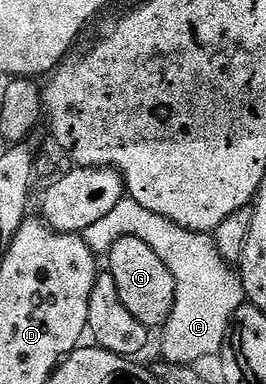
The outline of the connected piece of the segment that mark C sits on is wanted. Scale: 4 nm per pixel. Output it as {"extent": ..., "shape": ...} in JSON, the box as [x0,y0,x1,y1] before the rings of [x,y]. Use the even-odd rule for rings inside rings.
{"extent":[81,199,245,366],"shape":[[[124,199],[81,236],[96,255],[106,255],[122,237],[141,239],[169,267],[175,284],[175,302],[169,319],[161,327],[163,338],[159,341],[166,364],[194,366],[199,363],[195,361],[203,361],[214,353],[216,356],[222,350],[233,315],[245,304],[245,294],[242,276],[218,253],[212,234],[177,227],[177,223],[153,215],[141,203]]]}

